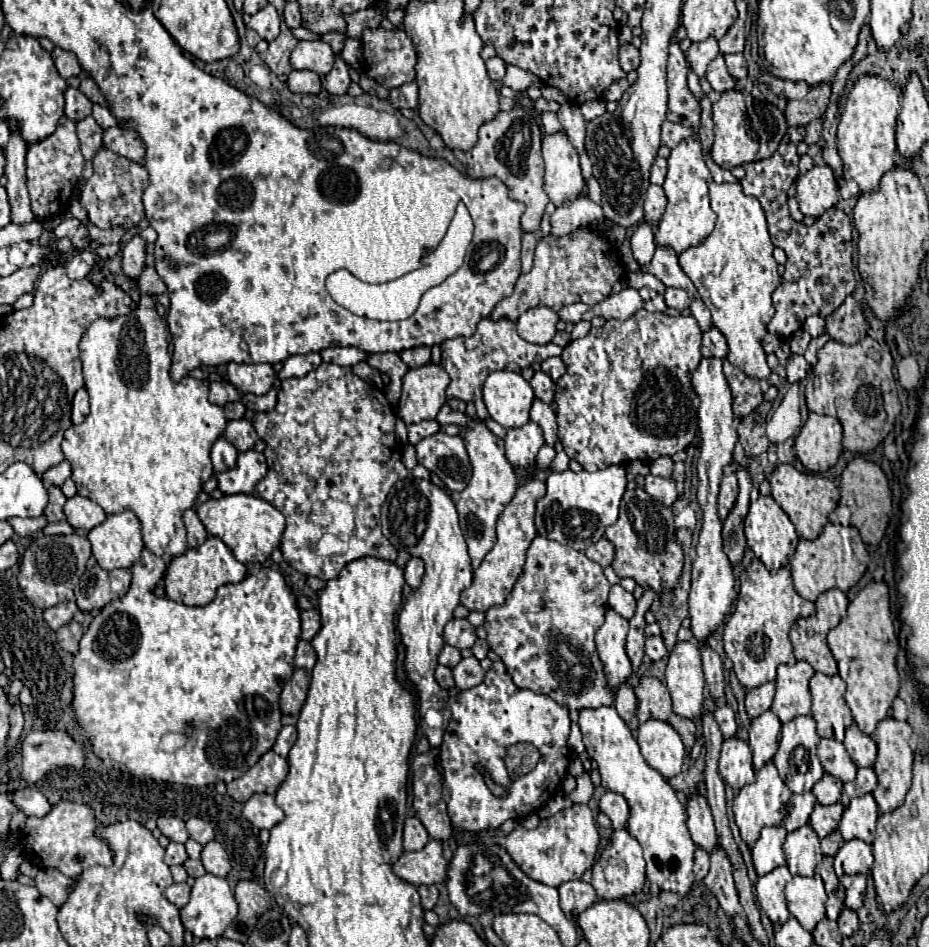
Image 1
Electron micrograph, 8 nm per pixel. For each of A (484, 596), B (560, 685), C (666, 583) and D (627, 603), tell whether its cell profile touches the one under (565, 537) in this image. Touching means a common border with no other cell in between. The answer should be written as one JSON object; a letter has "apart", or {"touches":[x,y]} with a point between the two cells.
{"A":{"touches":[537,502]},"B":{"touches":[560,543]},"C":{"touches":[618,513]},"D":"apart"}

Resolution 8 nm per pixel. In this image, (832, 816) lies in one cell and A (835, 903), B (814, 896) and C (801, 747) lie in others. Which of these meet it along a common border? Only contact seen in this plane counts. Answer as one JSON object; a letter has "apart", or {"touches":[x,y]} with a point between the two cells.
{"A":"apart","B":"apart","C":"apart"}

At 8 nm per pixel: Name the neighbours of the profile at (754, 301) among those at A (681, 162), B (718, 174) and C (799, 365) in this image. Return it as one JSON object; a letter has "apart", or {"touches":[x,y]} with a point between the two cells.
{"A":{"touches":[714,223]},"B":{"touches":[723,182]},"C":"apart"}

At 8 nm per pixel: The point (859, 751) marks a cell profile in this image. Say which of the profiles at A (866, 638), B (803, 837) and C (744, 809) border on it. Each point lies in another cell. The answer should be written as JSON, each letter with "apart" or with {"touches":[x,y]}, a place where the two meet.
{"A":{"touches":[861,730]},"B":"apart","C":"apart"}

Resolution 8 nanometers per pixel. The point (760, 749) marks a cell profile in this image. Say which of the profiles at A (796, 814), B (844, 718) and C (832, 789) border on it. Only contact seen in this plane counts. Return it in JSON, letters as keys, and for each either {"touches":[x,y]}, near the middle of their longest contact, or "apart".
{"A":"apart","B":"apart","C":"apart"}

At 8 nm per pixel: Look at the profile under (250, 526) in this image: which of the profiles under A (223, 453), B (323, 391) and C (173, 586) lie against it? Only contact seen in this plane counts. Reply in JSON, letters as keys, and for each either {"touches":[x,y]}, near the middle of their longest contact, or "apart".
{"A":"apart","B":{"touches":[277,509]},"C":{"touches":[229,549]}}

